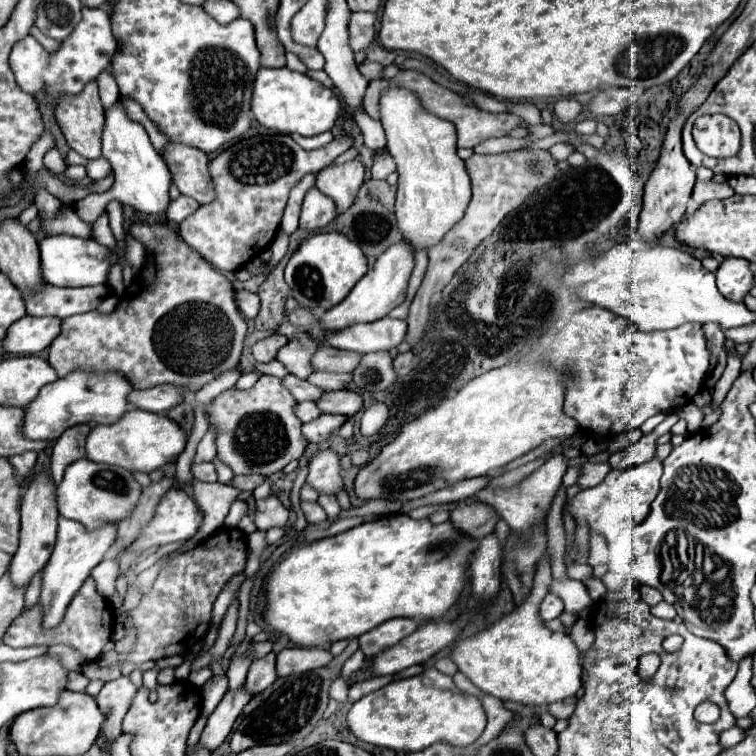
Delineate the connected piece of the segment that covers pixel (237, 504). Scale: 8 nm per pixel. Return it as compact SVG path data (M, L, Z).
M236 500L229 510L229 513L225 519L225 524L229 527L237 527L241 518L246 514L248 510L247 502L243 500Z

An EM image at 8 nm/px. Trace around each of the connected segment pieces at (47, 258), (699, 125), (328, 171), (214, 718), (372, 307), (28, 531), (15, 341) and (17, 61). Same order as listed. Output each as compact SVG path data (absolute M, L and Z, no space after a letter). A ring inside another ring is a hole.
M69 234L61 236L45 236L39 242L41 250L41 266L43 266L43 278L53 284L53 286L97 286L105 284L109 278L109 268L111 268L111 250L95 240L85 240Z
M725 114L701 116L693 126L693 138L701 152L715 158L735 156L741 146L739 126Z
M357 158L345 164L331 164L317 174L317 188L335 200L337 212L341 214L351 206L359 186L363 184L363 176L365 166Z
M245 686L237 688L237 690L229 690L225 692L223 700L219 702L219 706L215 708L215 712L209 716L207 726L201 734L199 744L213 750L219 744L225 742L225 738L229 736L235 718L241 714L243 706L251 700L251 692L247 692Z
M399 240L397 244L389 246L375 262L375 266L363 276L359 284L349 292L349 296L337 304L335 308L327 310L321 318L323 330L341 330L357 322L373 322L387 316L395 306L399 306L407 296L407 284L415 266L415 252L409 244Z
M45 474L33 476L29 488L23 494L21 500L21 542L17 552L13 554L9 574L11 582L17 588L25 588L37 572L47 564L53 546L55 546L55 534L57 534L57 502L55 502L55 486L49 482Z
M23 316L13 322L7 336L1 340L7 354L37 354L45 350L61 332L61 320L57 318L33 318Z
M25 36L13 46L9 64L23 92L37 94L45 88L43 76L49 64L49 52L45 52L45 48L41 48L33 36Z

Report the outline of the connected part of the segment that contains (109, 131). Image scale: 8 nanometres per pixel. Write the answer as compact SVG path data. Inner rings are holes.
M121 102L105 112L105 128L103 128L103 156L111 162L115 184L103 194L87 194L83 200L75 202L75 212L85 222L95 222L99 214L105 210L109 200L121 200L123 204L131 206L135 212L145 216L161 216L169 206L169 186L171 186L171 172L165 160L153 148L145 128L127 118Z

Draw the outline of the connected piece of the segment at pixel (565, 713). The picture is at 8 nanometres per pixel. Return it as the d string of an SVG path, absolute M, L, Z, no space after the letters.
M576 697L567 699L563 702L556 702L548 706L548 711L556 719L569 719L576 707Z

